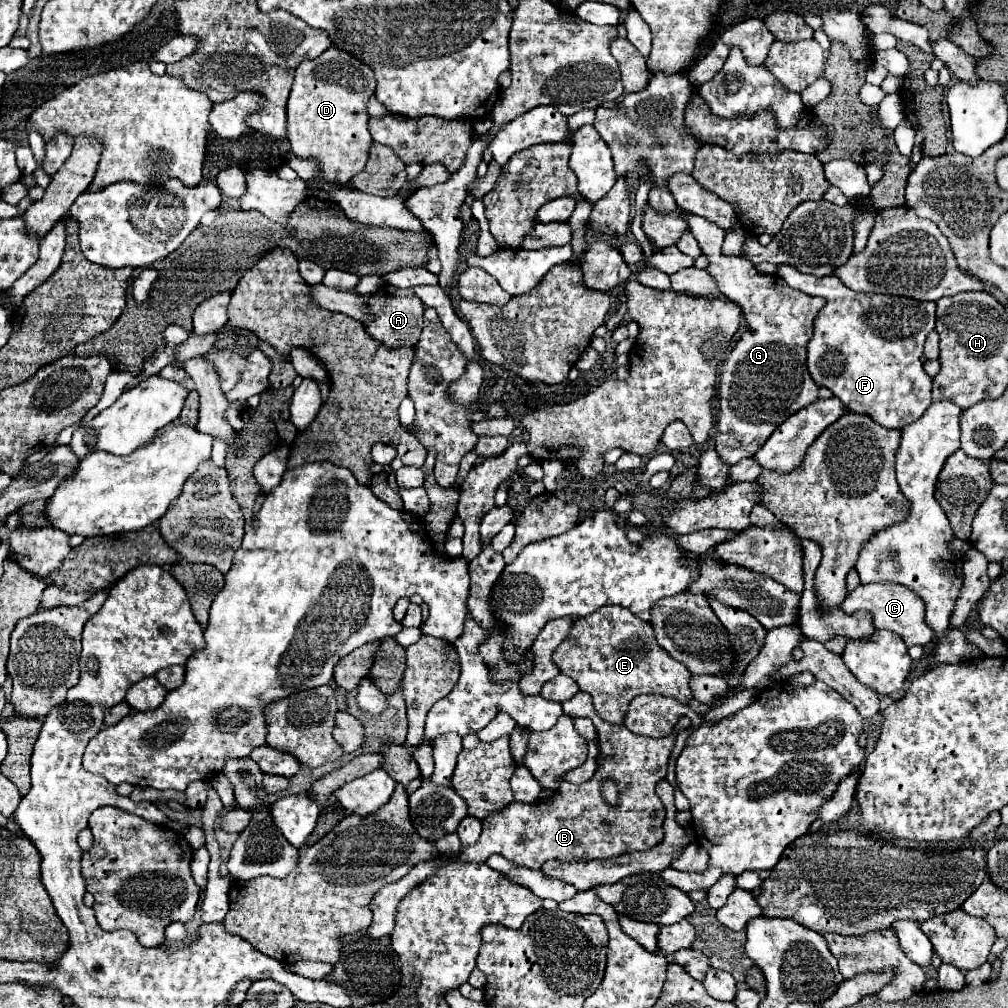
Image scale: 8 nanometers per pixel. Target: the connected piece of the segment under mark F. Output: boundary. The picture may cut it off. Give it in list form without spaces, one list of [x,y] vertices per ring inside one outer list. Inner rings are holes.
[[[790,265],[778,267],[778,275],[790,287],[826,299],[824,309],[820,309],[816,315],[814,333],[808,341],[808,371],[814,383],[818,387],[828,387],[846,405],[848,411],[870,415],[882,427],[902,429],[904,425],[918,421],[932,403],[932,379],[922,369],[922,349],[926,335],[934,329],[936,305],[930,301],[914,301],[896,295],[856,293],[842,285],[834,275],[810,277],[798,273],[798,269]]]

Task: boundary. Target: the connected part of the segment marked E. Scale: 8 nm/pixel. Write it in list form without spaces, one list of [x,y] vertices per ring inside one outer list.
[[[608,605],[592,615],[574,619],[568,637],[558,645],[552,659],[560,673],[572,677],[580,691],[592,695],[596,713],[608,723],[620,725],[630,701],[642,693],[658,693],[682,703],[692,699],[688,687],[692,673],[658,647],[650,623],[618,605]]]

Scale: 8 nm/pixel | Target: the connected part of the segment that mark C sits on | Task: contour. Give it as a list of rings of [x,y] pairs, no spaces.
[[[888,581],[858,585],[842,601],[842,609],[846,613],[854,613],[854,611],[860,611],[860,609],[870,611],[874,615],[876,629],[888,629],[888,631],[898,633],[908,647],[912,647],[912,645],[924,647],[924,645],[932,643],[932,629],[924,621],[924,601],[920,597],[916,597],[904,585],[896,585],[896,583],[888,583]]]

